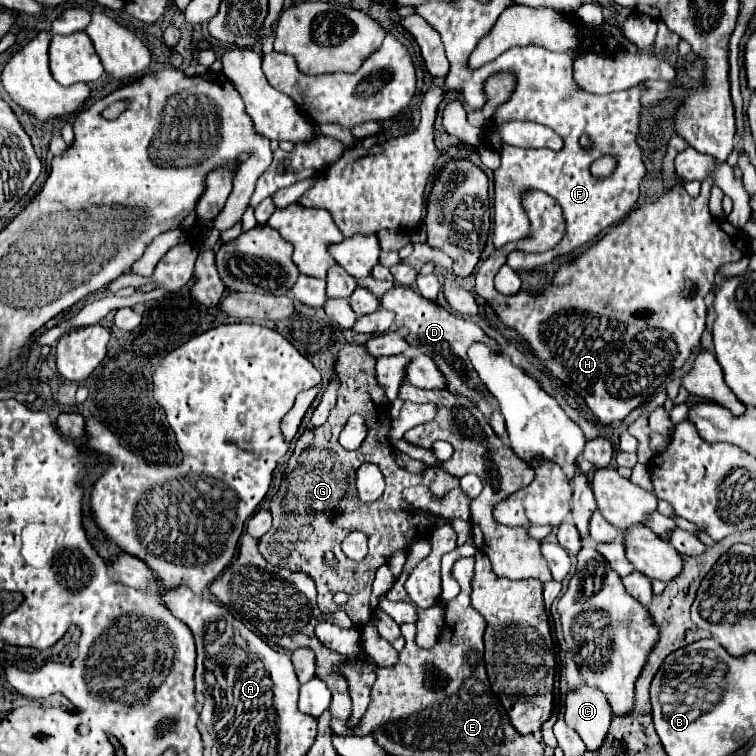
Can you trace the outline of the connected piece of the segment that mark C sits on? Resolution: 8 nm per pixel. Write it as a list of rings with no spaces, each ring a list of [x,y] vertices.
[[[585,681],[565,695],[563,719],[579,733],[579,737],[591,751],[599,749],[599,745],[603,743],[611,717],[613,713],[607,697],[599,693],[599,689],[589,687]]]

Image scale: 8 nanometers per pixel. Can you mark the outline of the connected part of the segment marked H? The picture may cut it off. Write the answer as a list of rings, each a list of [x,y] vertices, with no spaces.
[[[703,181],[697,198],[689,197],[683,186],[675,185],[657,201],[633,209],[625,221],[611,227],[609,233],[595,241],[585,253],[561,263],[551,279],[551,285],[543,291],[535,295],[527,291],[503,295],[495,289],[493,279],[499,267],[507,261],[507,253],[519,247],[522,251],[547,251],[563,237],[561,209],[553,197],[531,189],[521,195],[521,207],[527,213],[531,235],[497,247],[487,259],[481,261],[475,275],[475,293],[489,303],[505,325],[513,329],[521,329],[515,325],[527,325],[523,327],[527,331],[519,333],[519,337],[531,345],[533,355],[541,361],[541,365],[545,365],[547,371],[551,371],[553,377],[561,379],[585,399],[587,407],[603,425],[623,421],[637,405],[645,403],[651,393],[665,383],[665,379],[673,375],[673,369],[681,369],[691,351],[699,345],[707,315],[707,305],[703,299],[713,287],[717,267],[745,257],[748,241],[741,229],[711,215],[707,181]]]

